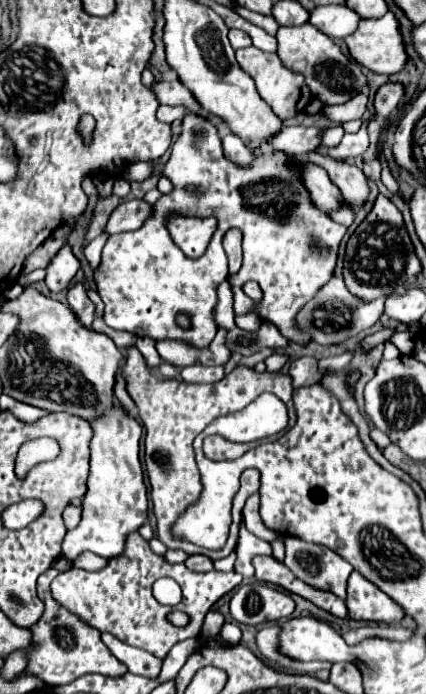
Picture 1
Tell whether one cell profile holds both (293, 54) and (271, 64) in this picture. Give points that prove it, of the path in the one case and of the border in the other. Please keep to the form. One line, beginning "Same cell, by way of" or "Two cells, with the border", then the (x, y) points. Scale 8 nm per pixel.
Two cells, with the border (276, 52), (285, 64), (285, 67), (303, 75), (306, 86), (310, 90), (311, 98)

